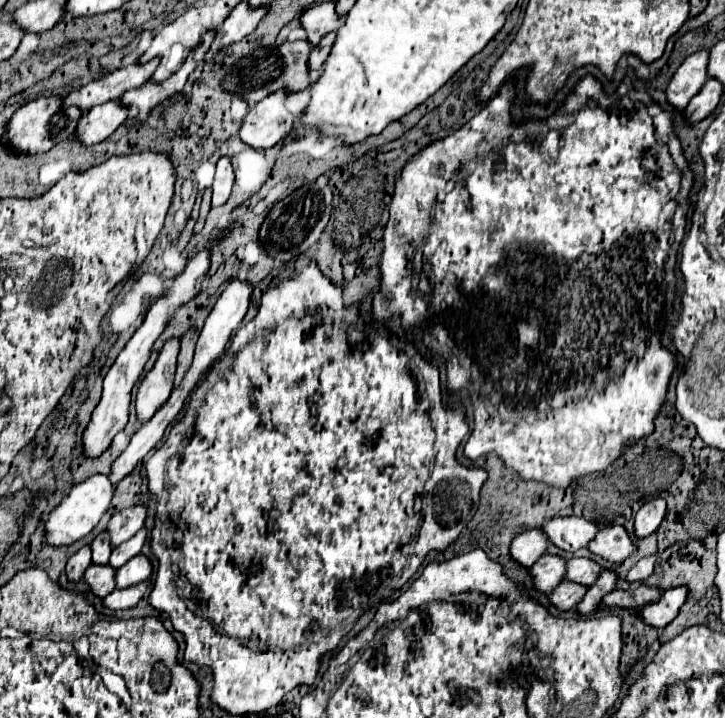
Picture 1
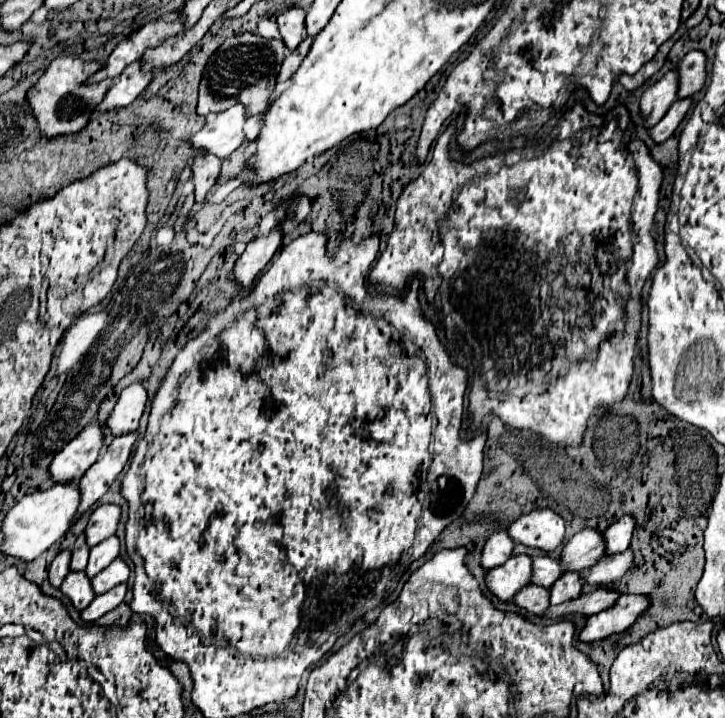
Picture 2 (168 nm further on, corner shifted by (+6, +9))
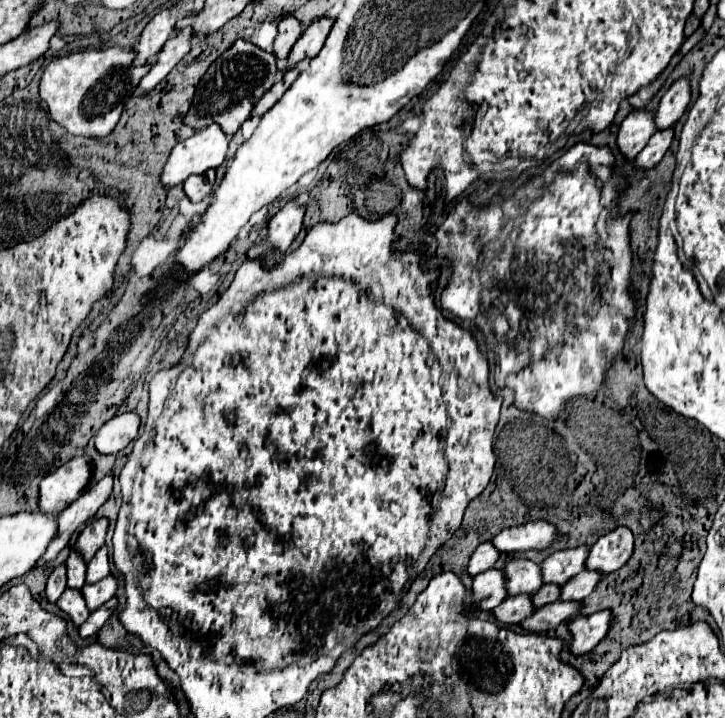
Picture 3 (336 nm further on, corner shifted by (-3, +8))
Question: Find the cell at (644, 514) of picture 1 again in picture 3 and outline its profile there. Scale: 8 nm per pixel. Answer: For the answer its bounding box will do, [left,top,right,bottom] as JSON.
[587,526,633,574]

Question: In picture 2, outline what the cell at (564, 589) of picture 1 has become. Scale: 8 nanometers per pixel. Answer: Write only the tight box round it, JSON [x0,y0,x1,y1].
[512,585,550,615]

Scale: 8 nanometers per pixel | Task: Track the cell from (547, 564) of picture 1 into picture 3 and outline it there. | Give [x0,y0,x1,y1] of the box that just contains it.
[473,568,507,610]

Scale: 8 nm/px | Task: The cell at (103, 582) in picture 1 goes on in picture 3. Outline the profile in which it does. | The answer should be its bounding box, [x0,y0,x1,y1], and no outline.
[57,588,89,626]

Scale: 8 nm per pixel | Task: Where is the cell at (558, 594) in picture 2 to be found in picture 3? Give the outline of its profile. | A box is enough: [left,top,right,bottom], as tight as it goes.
[533,584,561,608]

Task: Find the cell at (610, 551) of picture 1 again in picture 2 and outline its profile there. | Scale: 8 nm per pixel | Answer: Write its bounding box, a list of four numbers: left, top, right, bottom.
[560,529,604,573]

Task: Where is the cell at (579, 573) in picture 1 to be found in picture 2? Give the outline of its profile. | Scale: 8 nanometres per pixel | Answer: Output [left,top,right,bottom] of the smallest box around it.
[530,555,562,587]

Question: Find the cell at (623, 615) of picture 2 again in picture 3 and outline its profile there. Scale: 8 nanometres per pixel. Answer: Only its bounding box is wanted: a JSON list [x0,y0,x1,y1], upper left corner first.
[569,610,615,656]

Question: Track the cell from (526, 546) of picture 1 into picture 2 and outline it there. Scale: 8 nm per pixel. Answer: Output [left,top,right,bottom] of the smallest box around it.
[480,531,514,569]

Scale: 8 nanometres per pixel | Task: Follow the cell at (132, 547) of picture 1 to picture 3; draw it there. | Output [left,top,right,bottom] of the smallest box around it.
[87,546,111,584]

